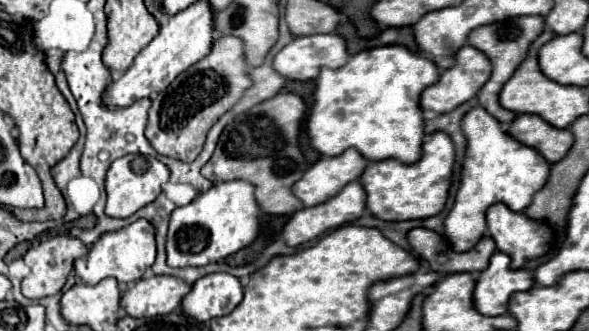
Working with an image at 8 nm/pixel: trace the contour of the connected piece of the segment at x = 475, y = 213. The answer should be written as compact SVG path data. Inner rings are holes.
M470 109L464 115L462 131L466 135L466 155L460 171L460 185L456 191L456 201L448 217L444 219L444 241L454 251L468 251L480 241L486 231L484 213L494 203L504 203L508 209L520 213L524 211L534 193L540 191L548 179L550 165L536 153L518 141L512 141L500 123L486 109Z

